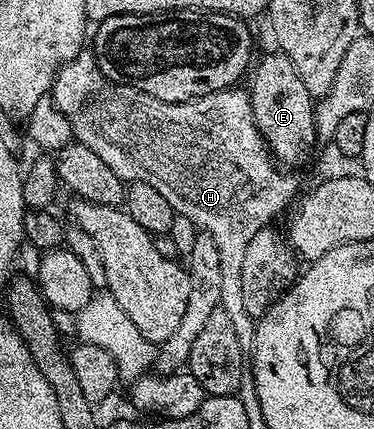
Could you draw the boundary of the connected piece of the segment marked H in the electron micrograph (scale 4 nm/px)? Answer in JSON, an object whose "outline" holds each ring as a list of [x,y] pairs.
{"outline":[[[91,51],[79,53],[69,63],[65,63],[59,68],[59,74],[55,76],[55,82],[51,84],[49,96],[55,102],[56,108],[64,113],[65,119],[71,124],[74,140],[80,141],[82,145],[93,151],[97,151],[97,155],[101,157],[102,162],[110,170],[115,171],[124,183],[144,181],[150,183],[153,187],[157,187],[157,191],[161,191],[161,195],[165,195],[165,199],[169,199],[169,203],[175,208],[176,214],[187,216],[199,231],[208,233],[213,239],[213,243],[217,243],[217,251],[220,252],[221,258],[221,299],[219,300],[219,308],[225,311],[225,315],[229,315],[229,323],[233,323],[233,331],[237,331],[237,343],[241,347],[241,351],[245,355],[254,354],[257,321],[256,318],[249,315],[249,311],[245,311],[245,299],[241,295],[241,266],[245,264],[245,251],[249,247],[253,235],[266,228],[271,223],[270,220],[277,216],[283,208],[286,210],[296,200],[297,192],[295,193],[294,179],[287,174],[290,172],[284,171],[276,164],[270,149],[267,148],[266,141],[259,134],[259,128],[255,125],[250,96],[244,90],[242,93],[239,87],[232,87],[223,89],[220,93],[210,93],[204,97],[197,97],[193,101],[162,101],[145,91],[135,88],[133,85],[119,85],[117,82],[109,80],[101,71],[94,52]]]}

